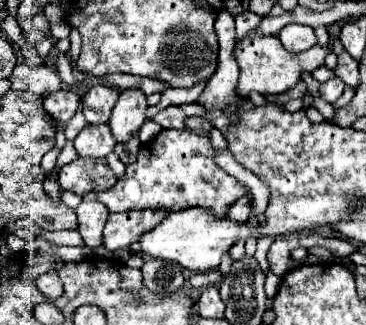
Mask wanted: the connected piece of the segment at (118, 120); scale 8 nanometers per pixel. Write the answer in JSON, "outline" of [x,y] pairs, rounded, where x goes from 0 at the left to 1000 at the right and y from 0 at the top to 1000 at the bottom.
{"outline":[[[339,271],[301,357],[301,394],[317,437],[344,437],[361,406],[383,400],[393,382],[399,338],[399,289],[377,271]]]}

